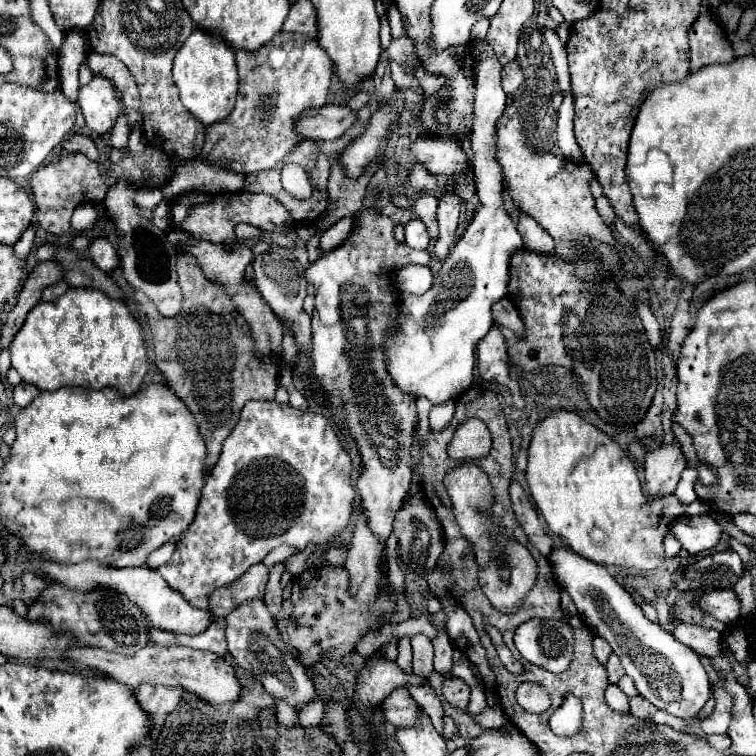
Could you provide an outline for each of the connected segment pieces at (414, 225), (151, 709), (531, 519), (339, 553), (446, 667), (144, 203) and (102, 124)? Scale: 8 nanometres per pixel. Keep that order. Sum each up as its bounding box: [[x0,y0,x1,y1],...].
[[404,219,430,249],[136,683,184,735],[514,503,550,537],[322,545,348,567],[434,633,452,679],[136,189,162,209],[78,77,120,133]]

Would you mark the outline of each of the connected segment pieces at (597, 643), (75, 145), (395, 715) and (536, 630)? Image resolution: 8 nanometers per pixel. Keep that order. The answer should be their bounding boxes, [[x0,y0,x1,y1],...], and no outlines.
[[592,635,612,663],[64,135,100,161],[382,687,422,727],[514,619,572,673]]

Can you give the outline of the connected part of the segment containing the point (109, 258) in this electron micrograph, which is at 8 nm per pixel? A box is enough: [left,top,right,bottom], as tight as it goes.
[90,237,120,273]

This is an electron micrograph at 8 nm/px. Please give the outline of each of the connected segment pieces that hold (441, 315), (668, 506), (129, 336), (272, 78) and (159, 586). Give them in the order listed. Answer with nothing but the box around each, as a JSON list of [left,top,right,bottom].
[[388,43,522,405],[526,409,710,569],[12,289,148,395],[200,31,334,175],[42,561,212,635]]

